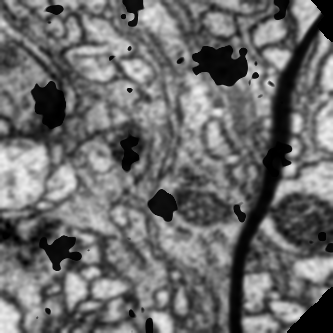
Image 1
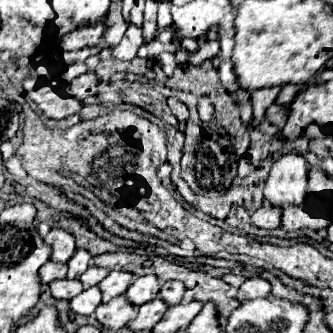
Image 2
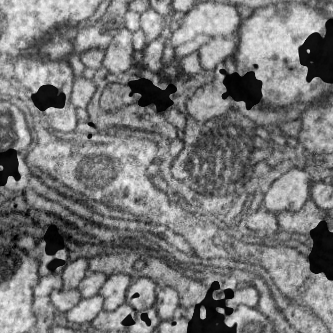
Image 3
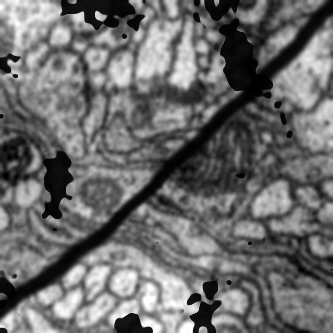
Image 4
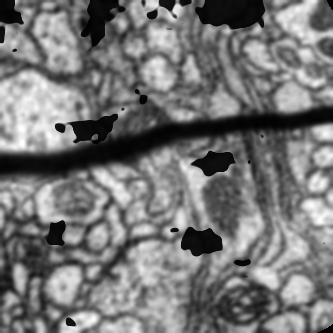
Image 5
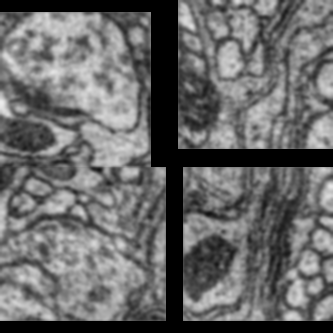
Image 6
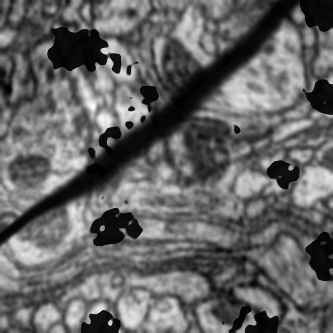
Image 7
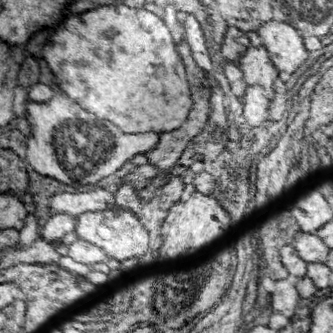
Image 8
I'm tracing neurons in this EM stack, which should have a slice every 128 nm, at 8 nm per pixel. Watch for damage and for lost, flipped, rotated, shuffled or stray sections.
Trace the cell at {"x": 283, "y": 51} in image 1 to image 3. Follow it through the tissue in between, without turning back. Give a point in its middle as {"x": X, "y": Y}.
{"x": 169, "y": 332}

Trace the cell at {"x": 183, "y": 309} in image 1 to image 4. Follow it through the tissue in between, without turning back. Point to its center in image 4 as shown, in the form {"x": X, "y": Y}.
{"x": 97, "y": 113}

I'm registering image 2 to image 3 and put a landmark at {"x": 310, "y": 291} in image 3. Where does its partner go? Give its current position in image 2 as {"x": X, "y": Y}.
{"x": 318, "y": 292}

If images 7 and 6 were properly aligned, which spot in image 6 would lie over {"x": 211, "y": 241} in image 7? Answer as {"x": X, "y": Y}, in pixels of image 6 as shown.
{"x": 280, "y": 119}

